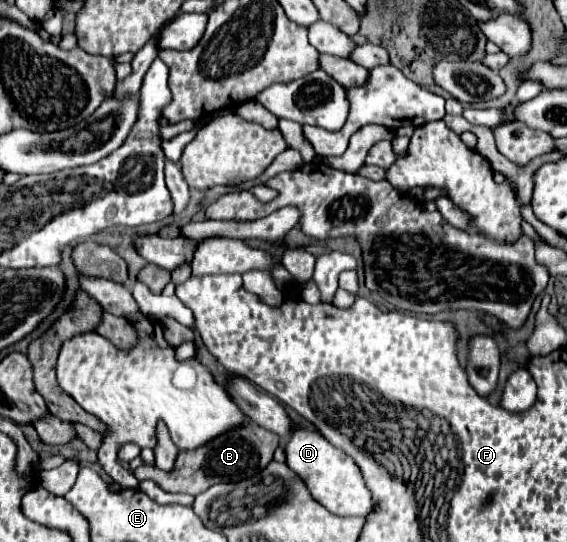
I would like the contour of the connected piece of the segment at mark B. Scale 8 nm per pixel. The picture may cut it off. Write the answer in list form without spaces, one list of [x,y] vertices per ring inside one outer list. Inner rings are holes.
[[[247,419],[243,425],[229,429],[227,433],[221,433],[219,437],[215,437],[215,441],[201,445],[199,449],[177,453],[175,469],[171,469],[171,473],[161,471],[159,467],[151,467],[151,481],[155,481],[169,493],[199,495],[201,491],[205,491],[215,483],[233,483],[257,475],[273,459],[273,451],[277,449],[277,445],[279,437],[275,433]]]

